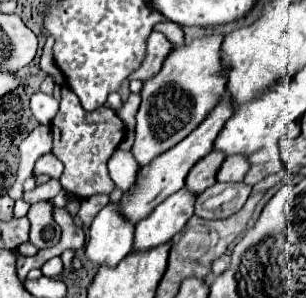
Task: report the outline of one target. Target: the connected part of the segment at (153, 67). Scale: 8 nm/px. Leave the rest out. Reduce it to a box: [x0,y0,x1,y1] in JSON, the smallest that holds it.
[130,31,174,81]

